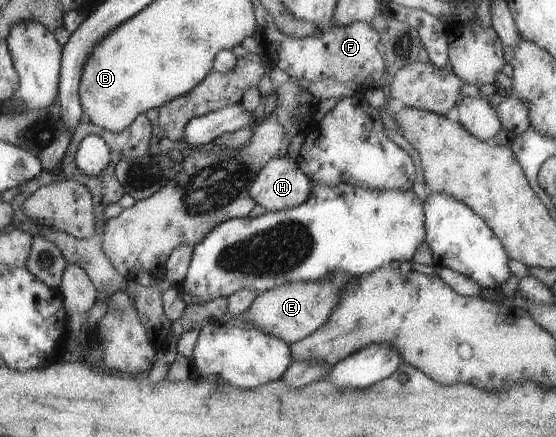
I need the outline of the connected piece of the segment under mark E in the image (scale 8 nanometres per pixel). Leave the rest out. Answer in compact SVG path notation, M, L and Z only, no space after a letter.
M332 274L328 280L322 282L296 282L268 290L254 298L252 305L242 313L242 322L248 322L256 326L256 330L274 336L288 345L296 343L315 332L331 316L332 308L340 300L338 292L342 292L349 278L348 274Z

